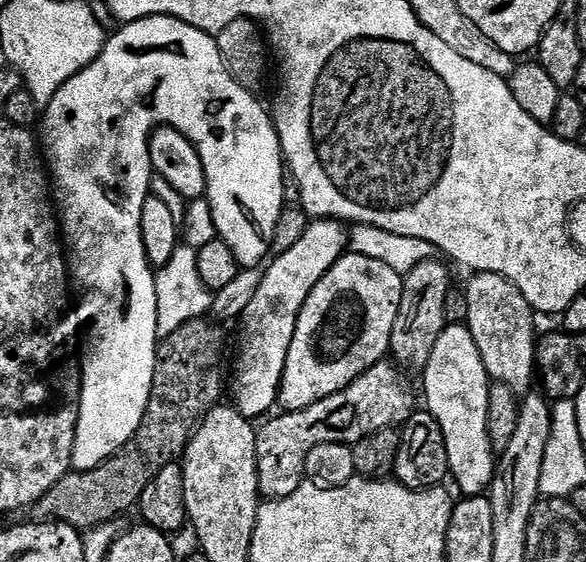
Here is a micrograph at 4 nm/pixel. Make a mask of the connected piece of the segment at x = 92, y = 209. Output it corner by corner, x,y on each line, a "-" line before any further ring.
144,16
141,21
136,24
126,24
124,25
123,30
125,32
121,32
117,36
117,40
110,39
108,41
107,47
101,51
101,55
95,58
95,62
93,64
88,64
85,68
85,71
80,72
77,77
72,80
68,80
67,83
63,85
61,91
58,95
53,97
53,102
49,104
45,109
43,109
43,124
45,120
45,144
43,140
43,156
46,161
53,160
53,168
51,164
51,184
52,187
55,189
55,204
56,207
59,209
59,224
60,227
63,229
64,235
67,237
67,244
73,247
73,256
72,252
71,255
68,257
67,260
67,267
71,273
71,280
74,285
77,284
79,287
82,288
85,293
81,296
81,309
76,309
75,316
78,321
84,322
86,320
89,323
89,333
84,333
83,336
83,359
80,361
79,367
81,370
81,402
77,410
77,447
75,449
75,468
76,471
79,472
86,472
87,470
95,470
95,466
99,466
105,460
109,459
109,457
113,456
118,448
122,448
124,446
125,441
129,440
133,437
133,432
135,430
139,430
139,422
143,418
143,414
147,410
147,402
150,401
150,394
151,394
151,384
154,381
154,370
155,370
155,362
157,361
157,346
159,343
159,339
157,336
156,328
157,328
157,292
156,292
156,284
155,284
155,275
154,269
152,265
149,263
149,259
146,256
146,251
143,249
143,236
142,236
142,216
143,216
143,202
146,198
146,193
143,191
143,180
141,184
141,172
149,172
151,165
149,162
149,137
153,135
154,128
158,127
159,122
164,122
168,127
174,128
175,130
179,130
182,134
188,138
192,144
194,144
197,148
197,153
199,154
199,158
203,162
203,166
205,167
205,177
207,178
207,186
205,187
207,193
207,199
209,205
211,206
211,214
215,218
215,226
217,227
217,235
220,240
223,242
227,242
227,246
231,250
231,254
235,254
237,256
237,263
241,266
257,266
261,263
261,256
268,257
271,252
271,241
273,235
275,234
275,222
277,221
277,214
279,209
286,203
285,200
285,180
281,177
281,168
283,172
283,157
279,151
279,141
277,139
277,129
271,126
271,116
268,111
261,112
261,108
257,104
253,104
253,96
247,94
246,90
238,87
236,81
230,79
228,71
224,68
221,64
221,58
219,54
219,50
215,47
214,41
212,39
207,38
206,33
199,32
195,26
191,26
190,24
182,24
180,22
175,22
172,16

